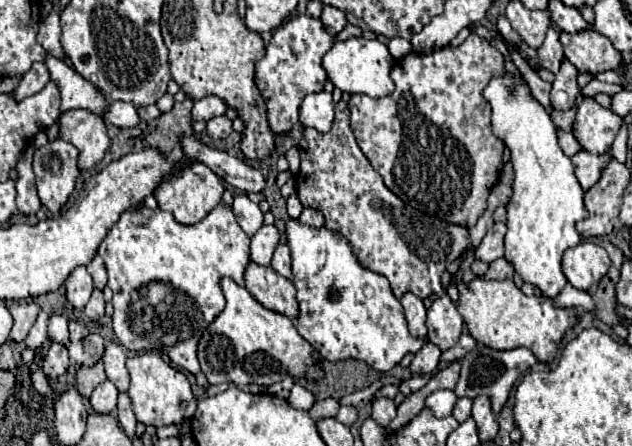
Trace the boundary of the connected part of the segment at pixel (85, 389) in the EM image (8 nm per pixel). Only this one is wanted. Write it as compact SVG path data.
M102 359L96 365L92 365L92 367L82 365L78 369L78 373L76 373L76 389L80 391L80 395L90 397L90 393L94 391L94 387L100 385L104 379L106 379L106 373L104 373Z

